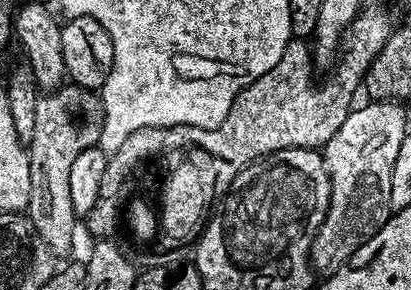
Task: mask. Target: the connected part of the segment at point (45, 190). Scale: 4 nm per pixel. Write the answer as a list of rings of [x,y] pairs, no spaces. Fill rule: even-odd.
[[[61,85],[55,91],[41,94],[38,101],[34,137],[26,144],[30,161],[30,201],[26,212],[31,219],[38,237],[46,241],[46,245],[54,252],[68,251],[76,239],[76,223],[78,216],[74,213],[74,204],[70,201],[70,169],[82,153],[82,149],[90,149],[101,142],[104,131],[104,103],[95,90],[75,85]]]

